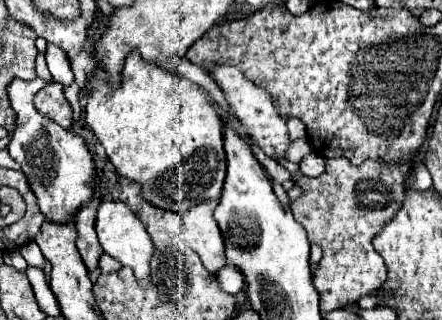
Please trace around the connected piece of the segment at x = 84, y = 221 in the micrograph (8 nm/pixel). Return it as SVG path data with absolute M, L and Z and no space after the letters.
M95 182L95 198L91 200L89 206L81 208L81 212L77 214L75 220L75 228L77 228L77 250L83 258L83 264L87 266L87 270L95 270L101 258L101 244L97 240L97 234L93 232L93 216L97 212L97 204L99 204L99 182Z

